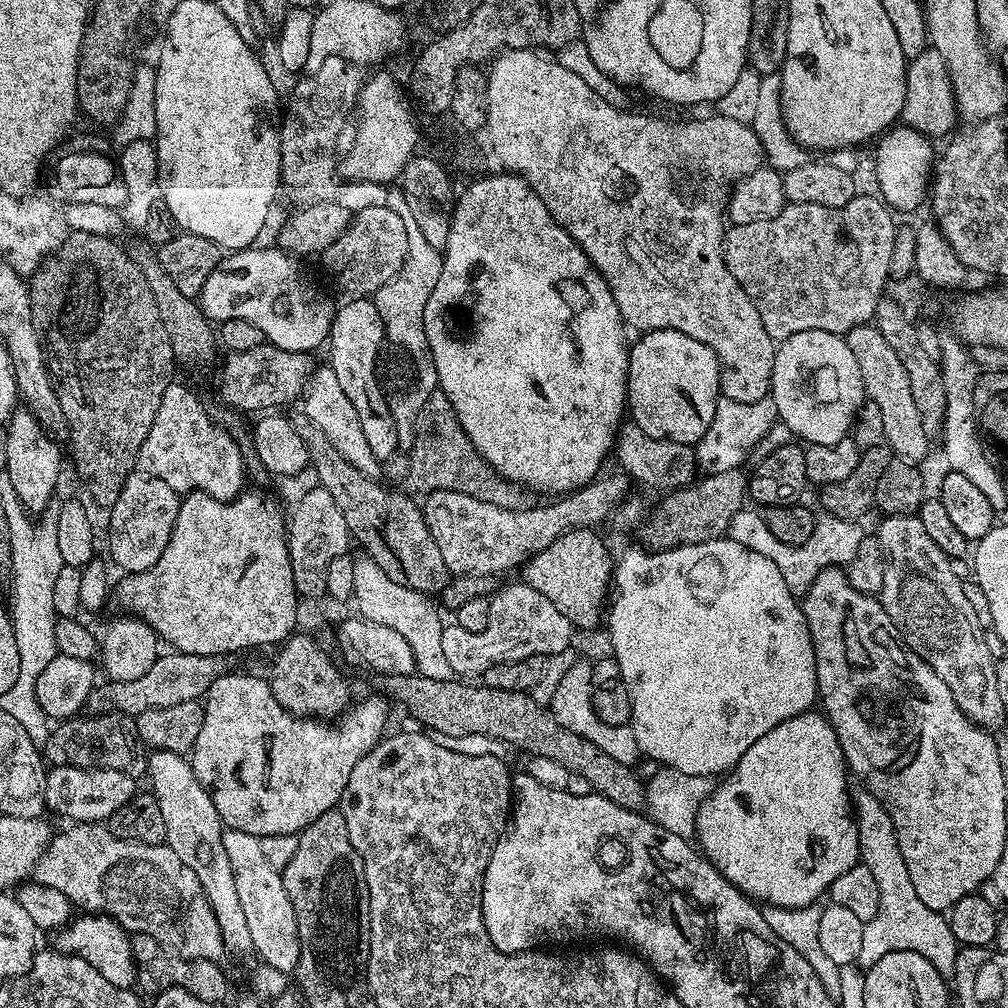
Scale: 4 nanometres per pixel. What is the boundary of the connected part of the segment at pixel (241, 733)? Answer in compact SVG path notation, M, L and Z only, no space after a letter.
M232 670L225 671L223 676L218 676L208 688L206 699L203 701L204 721L202 722L202 730L198 730L198 738L192 747L190 763L198 782L204 787L206 794L210 794L210 802L214 802L214 807L221 816L223 827L233 832L245 832L258 837L270 834L299 834L306 826L310 826L310 822L322 818L322 814L326 814L326 810L337 807L342 798L342 790L346 790L346 782L350 782L350 770L354 766L358 766L360 759L375 744L384 739L386 735L384 727L388 724L390 704L387 699L372 694L369 700L360 700L355 704L356 701L340 713L338 722L325 722L320 718L296 716L292 712L287 712L278 702L278 698L274 698L271 683L265 677L263 680L260 676L247 676L244 672L232 672Z

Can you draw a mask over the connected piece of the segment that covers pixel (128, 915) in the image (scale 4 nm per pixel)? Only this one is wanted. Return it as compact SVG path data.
M103 823L67 825L65 832L57 831L46 846L42 858L38 858L34 873L35 883L54 886L54 890L66 894L73 906L82 907L92 914L111 916L129 934L150 934L174 956L183 960L223 961L226 949L218 918L211 908L203 886L194 871L178 858L177 854L163 844L139 844L114 838Z

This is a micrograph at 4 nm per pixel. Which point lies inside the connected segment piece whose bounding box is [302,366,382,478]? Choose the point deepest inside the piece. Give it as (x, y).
(323, 401)

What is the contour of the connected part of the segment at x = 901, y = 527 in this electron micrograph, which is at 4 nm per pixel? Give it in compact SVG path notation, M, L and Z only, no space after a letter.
M919 515L887 516L880 524L880 529L874 532L880 541L881 553L884 556L885 580L878 599L880 604L890 614L894 626L900 632L900 639L904 641L911 652L918 654L950 686L954 694L954 702L975 724L989 730L995 729L995 724L1003 716L1006 709L1002 706L1002 698L998 698L996 689L996 661L993 660L989 648L986 647L985 629L980 627L977 614L966 598L961 578L956 577L953 561L938 546L934 546L930 534L926 534Z

